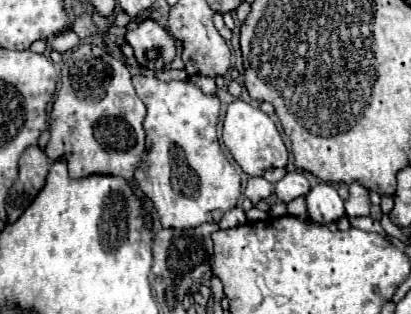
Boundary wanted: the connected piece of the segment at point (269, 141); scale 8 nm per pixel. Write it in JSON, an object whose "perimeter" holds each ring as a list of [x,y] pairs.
{"perimeter":[[[235,100],[227,108],[223,122],[223,142],[235,162],[249,176],[263,176],[267,168],[285,168],[287,164],[287,148],[279,136],[275,122],[265,112],[243,100]]]}

